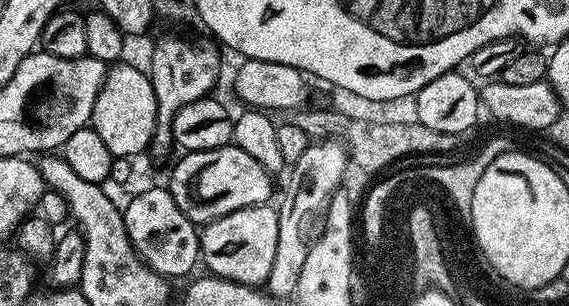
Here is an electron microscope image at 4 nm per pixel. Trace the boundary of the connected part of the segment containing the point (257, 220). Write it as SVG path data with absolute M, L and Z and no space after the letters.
M268 204L247 206L203 227L200 234L202 262L212 269L209 271L215 277L257 288L267 283L270 264L274 264L274 252L278 248L278 213L270 207Z

